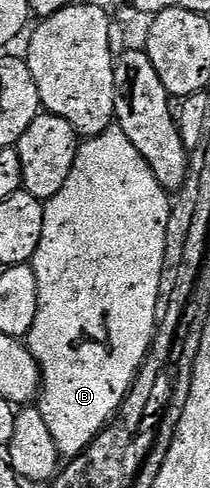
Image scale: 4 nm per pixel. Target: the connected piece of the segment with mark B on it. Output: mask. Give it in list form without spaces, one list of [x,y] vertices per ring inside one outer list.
[[[111,124],[107,130],[100,132],[95,138],[86,138],[79,145],[78,155],[72,164],[72,172],[68,172],[68,180],[64,180],[64,188],[60,188],[60,192],[56,192],[56,196],[52,196],[50,201],[45,203],[44,232],[40,236],[40,244],[36,248],[32,263],[38,289],[38,303],[36,304],[36,320],[28,335],[28,349],[33,358],[37,360],[38,370],[42,373],[40,409],[44,416],[44,424],[48,424],[48,432],[52,432],[52,440],[56,442],[59,455],[81,454],[86,445],[106,429],[108,423],[121,408],[122,401],[126,399],[126,393],[129,392],[130,385],[134,383],[134,377],[142,367],[142,361],[146,359],[151,342],[154,341],[154,331],[160,317],[160,299],[164,294],[162,271],[166,269],[166,233],[172,213],[172,198],[171,202],[170,198],[171,195],[156,180],[156,176],[152,176],[152,168],[148,168],[144,156],[136,152],[136,144],[132,144],[132,140],[124,136],[124,132],[118,125]]]

